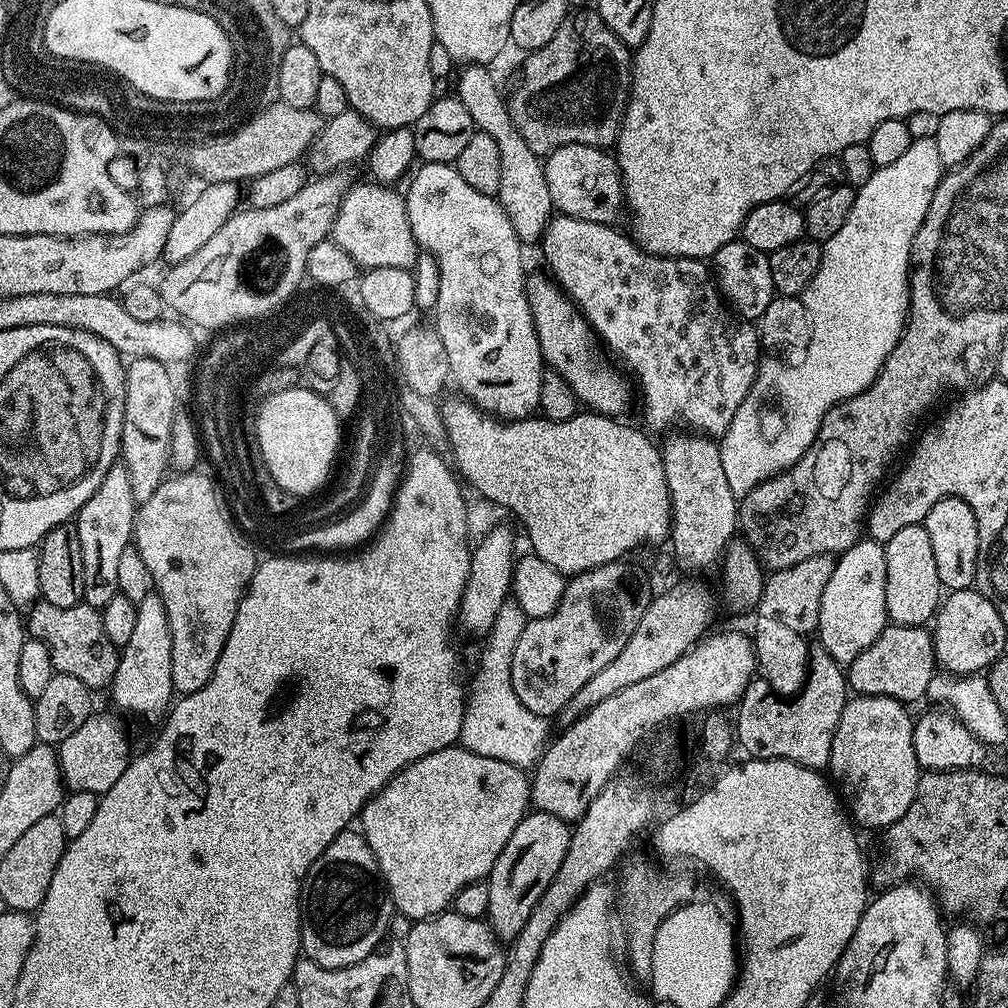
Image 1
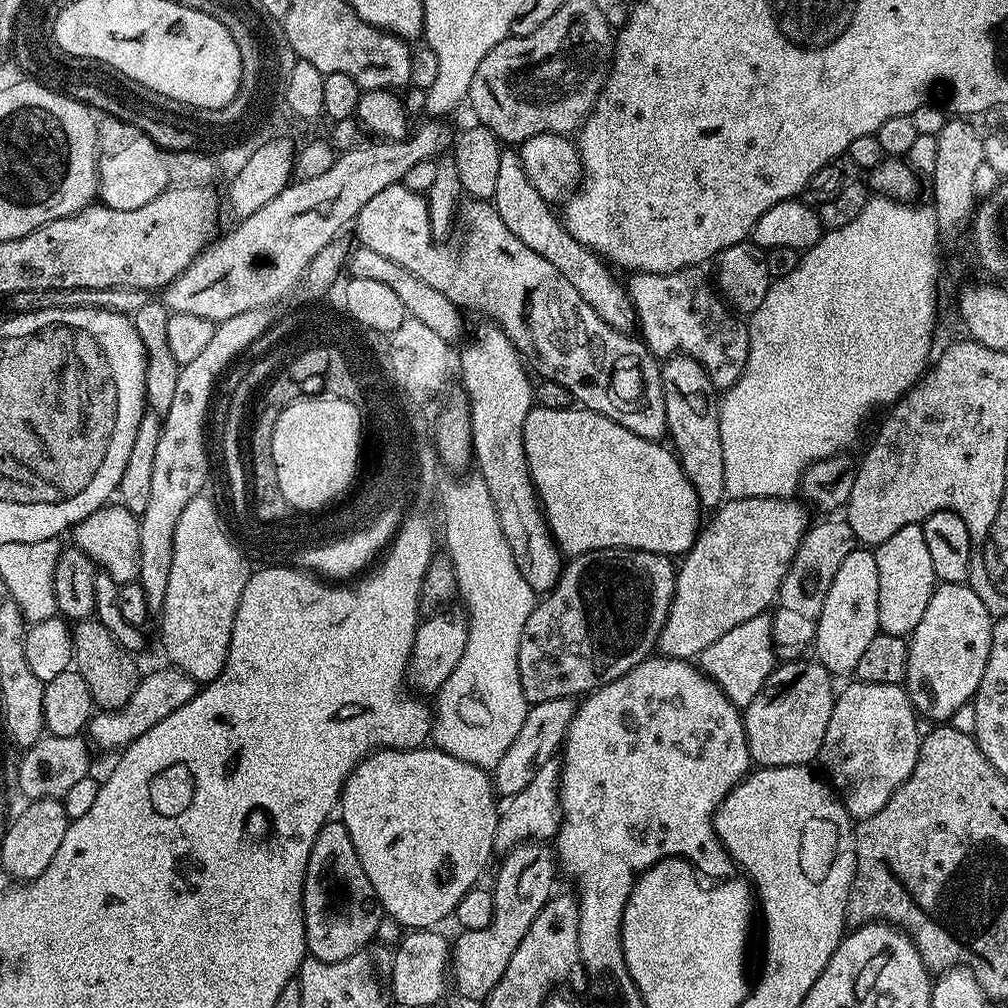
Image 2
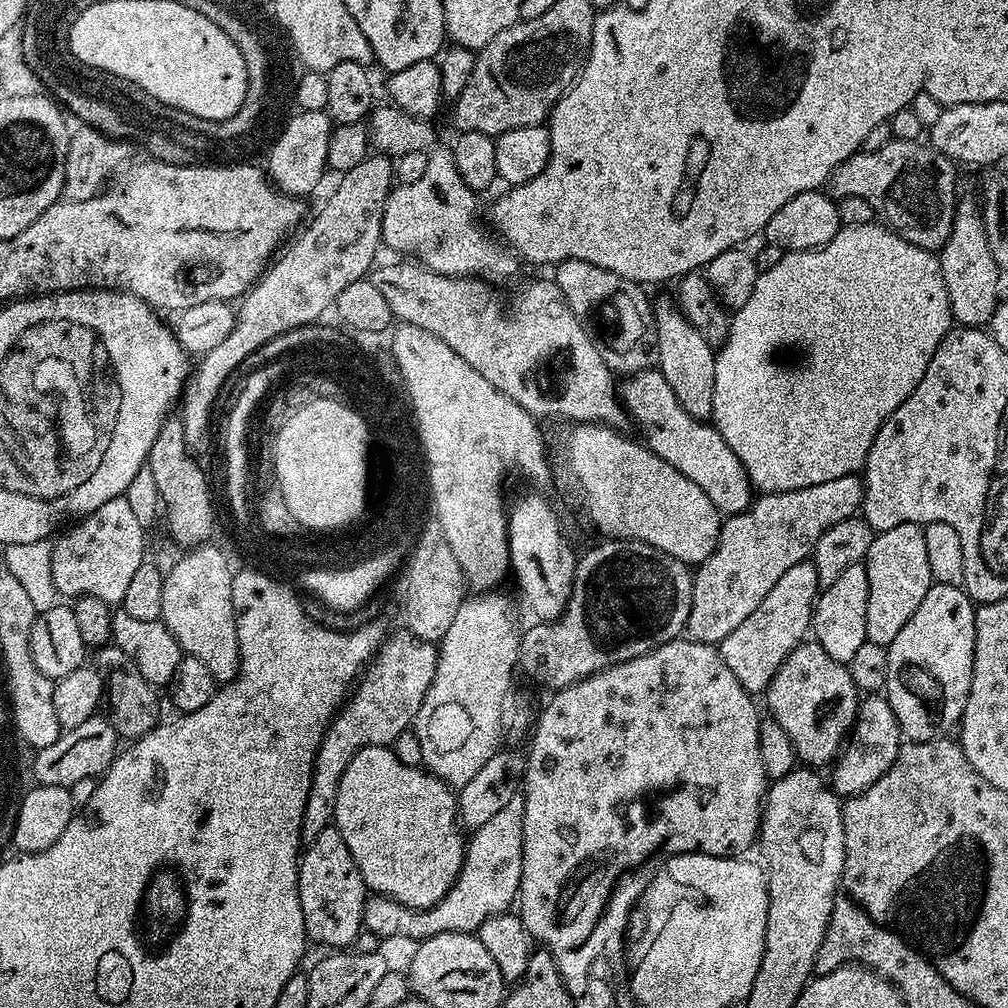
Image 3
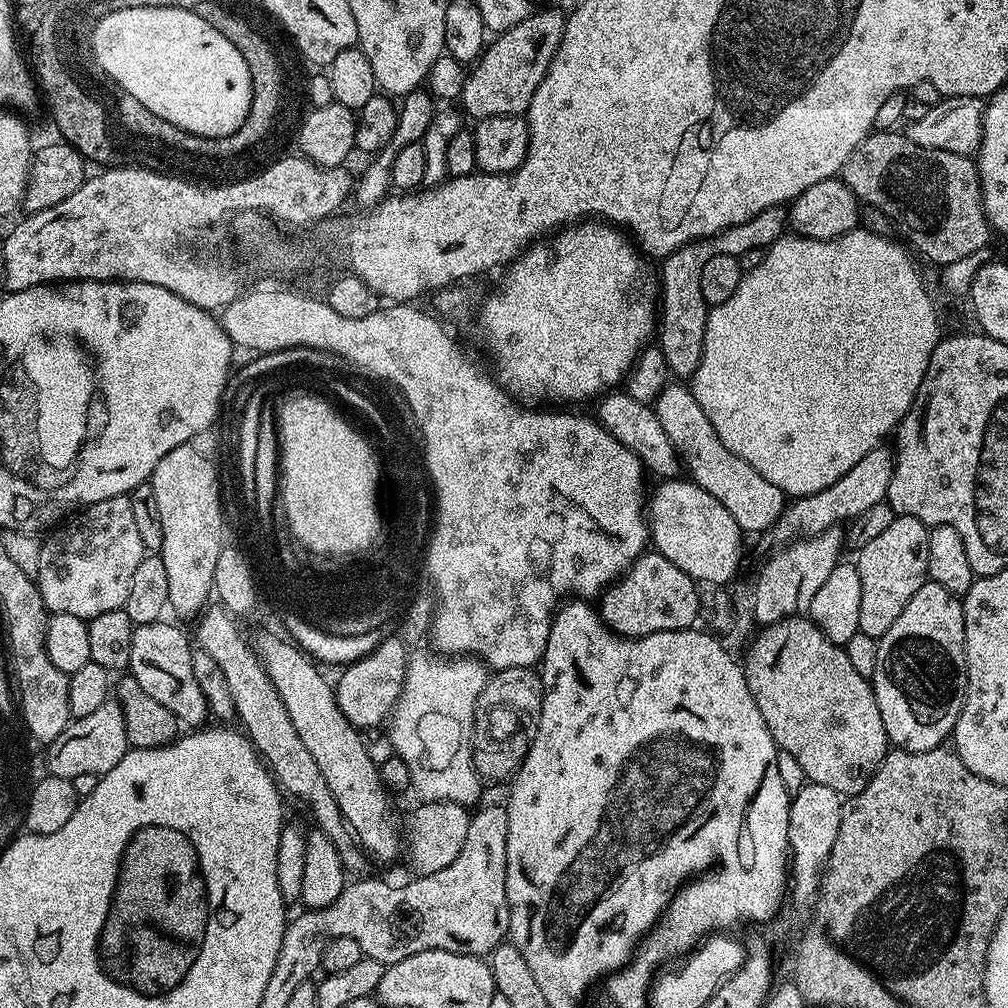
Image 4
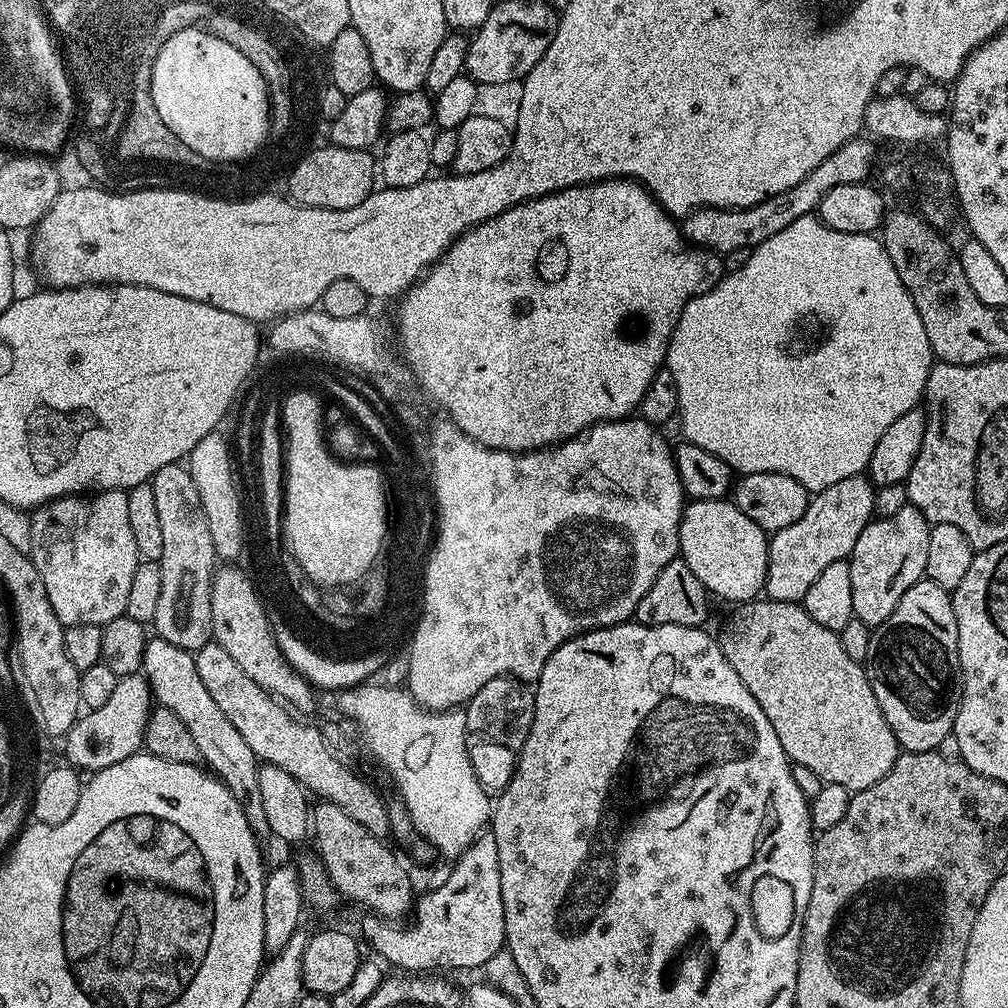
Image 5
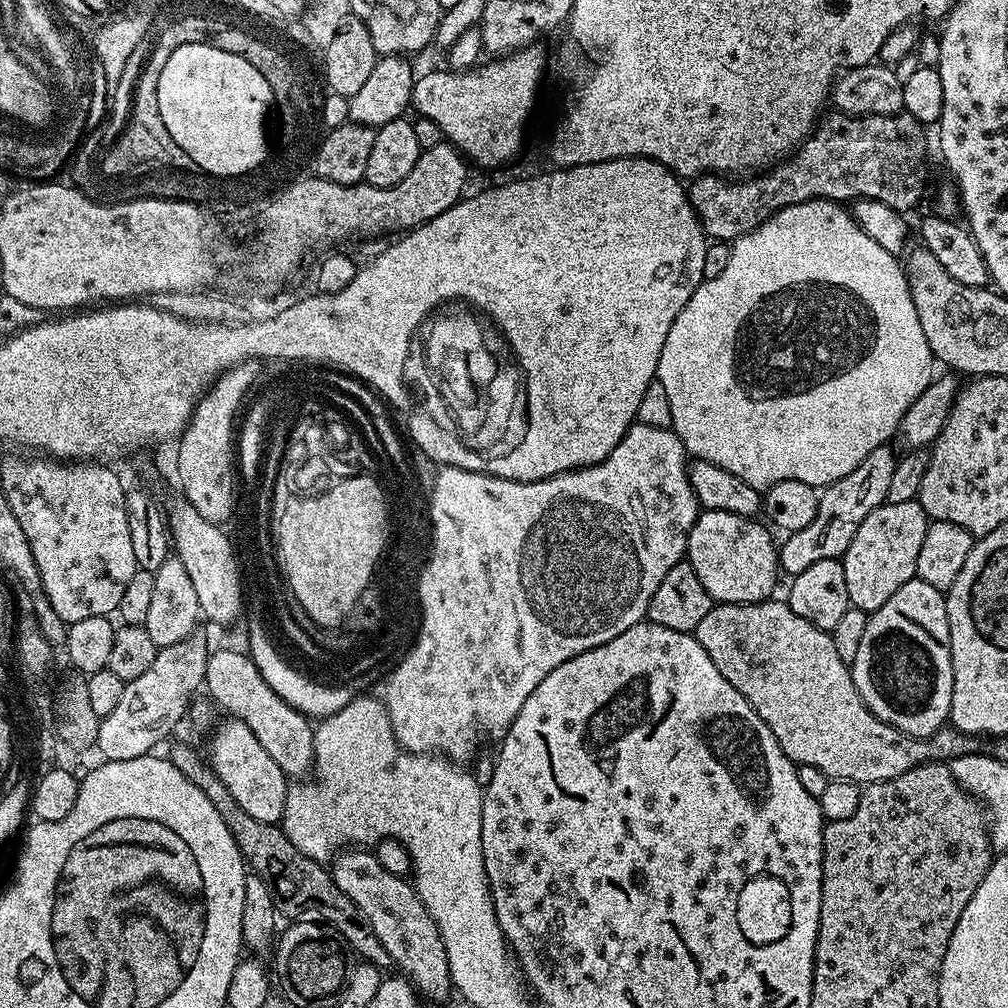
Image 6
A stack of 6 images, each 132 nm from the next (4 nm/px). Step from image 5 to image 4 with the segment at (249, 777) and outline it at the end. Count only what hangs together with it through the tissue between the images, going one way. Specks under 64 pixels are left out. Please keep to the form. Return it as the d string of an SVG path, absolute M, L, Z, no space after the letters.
M169 622L155 624L137 624L132 629L132 645L130 646L130 675L157 702L162 702L170 714L176 716L181 725L200 726L209 719L208 703L202 686L198 686L198 678L194 678L192 665L193 645L190 636Z

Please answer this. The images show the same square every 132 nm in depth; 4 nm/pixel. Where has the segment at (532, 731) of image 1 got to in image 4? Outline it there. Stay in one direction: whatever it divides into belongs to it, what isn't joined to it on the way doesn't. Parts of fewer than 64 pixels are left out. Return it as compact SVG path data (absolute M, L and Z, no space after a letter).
M427 647L408 653L402 694L392 711L392 748L408 767L408 776L421 801L449 800L472 806L480 796L482 781L472 757L472 731L478 694L490 672L479 659L468 654L449 658Z

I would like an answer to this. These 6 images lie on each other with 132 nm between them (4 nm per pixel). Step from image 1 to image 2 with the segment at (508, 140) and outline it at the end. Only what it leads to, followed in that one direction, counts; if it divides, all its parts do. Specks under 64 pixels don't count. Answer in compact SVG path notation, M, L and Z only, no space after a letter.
M505 150L502 154L498 186L491 203L502 222L506 222L506 230L510 230L510 234L514 234L514 238L518 238L524 245L530 246L534 254L542 254L542 258L546 258L546 262L550 262L550 266L554 266L554 270L558 270L558 274L562 274L562 278L566 278L566 282L570 282L570 286L574 286L574 290L578 290L578 294L582 294L582 298L590 302L598 318L602 318L618 332L628 334L637 327L636 311L628 296L627 287L621 281L619 284L612 274L613 269L595 252L579 244L564 229L561 217L557 213L555 216L548 209L551 208L549 201L544 200L542 194L534 190L534 186L530 186L530 178L526 178L526 170L522 170L520 165L519 151Z

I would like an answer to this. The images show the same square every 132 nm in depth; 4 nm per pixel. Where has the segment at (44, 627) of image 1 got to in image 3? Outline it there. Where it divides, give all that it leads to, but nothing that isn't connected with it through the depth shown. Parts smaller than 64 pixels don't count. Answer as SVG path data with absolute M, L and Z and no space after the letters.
M105 646L99 649L95 656L95 667L104 677L103 703L106 705L106 719L110 722L110 726L116 731L117 737L124 739L125 736L125 741L128 742L145 736L161 719L160 704L156 701L157 689L138 670L132 656L120 648Z

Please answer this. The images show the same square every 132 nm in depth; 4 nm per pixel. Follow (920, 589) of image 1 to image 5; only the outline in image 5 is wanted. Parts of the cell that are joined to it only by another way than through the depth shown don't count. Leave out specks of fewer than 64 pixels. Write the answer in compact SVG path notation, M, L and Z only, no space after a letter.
M911 506L898 510L898 514L890 514L874 518L864 527L862 534L858 534L858 542L854 542L854 550L847 562L850 566L850 599L854 602L852 614L863 624L875 626L886 622L890 614L894 614L894 606L920 580L925 579L926 549L930 547L930 525L928 520L918 509Z

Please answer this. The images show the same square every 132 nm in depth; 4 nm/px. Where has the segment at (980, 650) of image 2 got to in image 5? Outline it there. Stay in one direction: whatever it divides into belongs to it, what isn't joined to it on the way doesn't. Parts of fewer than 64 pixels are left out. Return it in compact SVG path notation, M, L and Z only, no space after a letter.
M923 579L894 606L894 614L886 622L872 628L870 650L866 650L864 673L882 706L882 714L894 730L896 741L905 752L931 752L939 749L942 738L952 735L954 718L960 705L960 663L958 662L958 622L954 618L952 597L933 580Z

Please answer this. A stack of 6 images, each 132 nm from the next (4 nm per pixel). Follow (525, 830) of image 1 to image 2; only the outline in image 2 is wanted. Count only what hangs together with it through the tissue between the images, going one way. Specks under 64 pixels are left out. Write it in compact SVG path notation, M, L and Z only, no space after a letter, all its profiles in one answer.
M544 842L517 844L501 860L503 862L496 880L492 882L494 919L480 929L461 931L452 948L452 982L455 982L462 995L476 1002L483 1001L490 990L501 981L511 955L518 948L518 942L522 942L526 930L530 930L530 922L538 918L538 910L542 910L549 896L553 895L552 879L558 870L558 861L553 849Z

